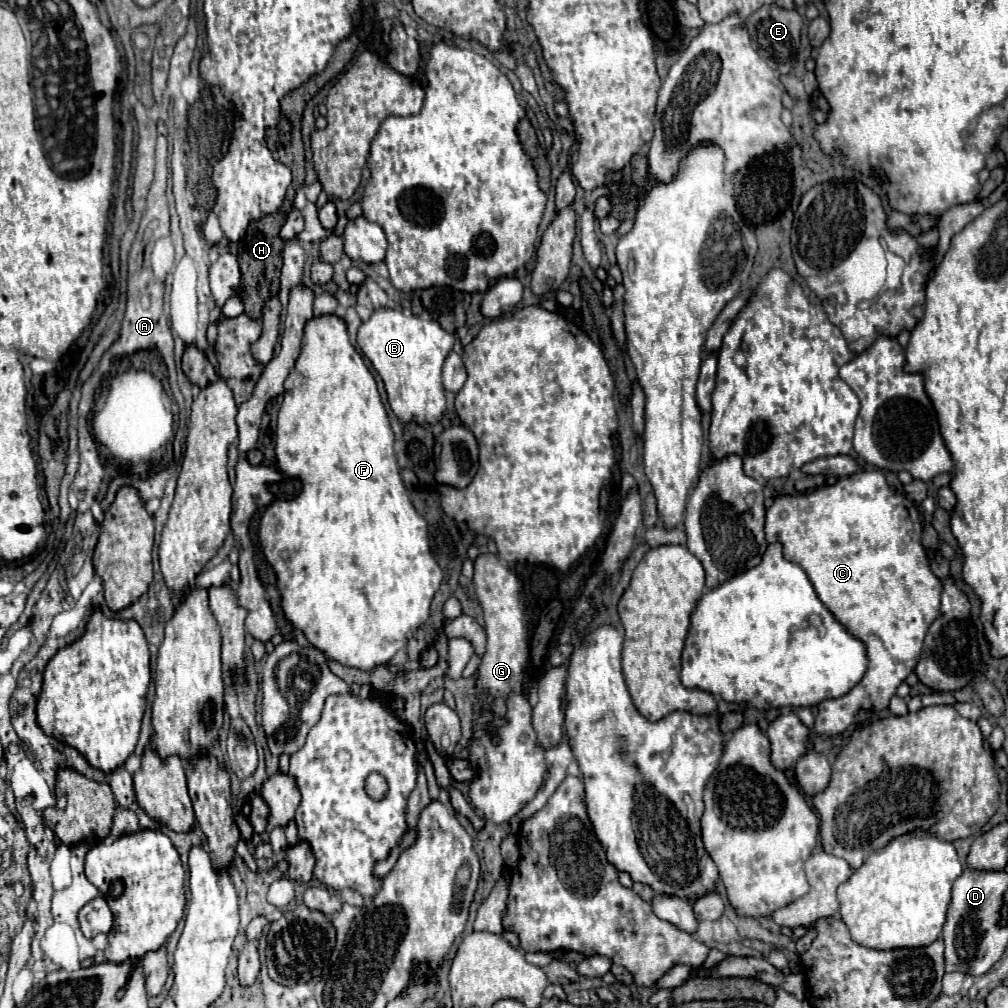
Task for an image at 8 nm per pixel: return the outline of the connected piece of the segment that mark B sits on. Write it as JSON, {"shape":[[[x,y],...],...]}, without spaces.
{"shape":[[[411,309],[374,310],[372,318],[362,322],[358,330],[358,344],[364,356],[382,376],[388,402],[396,418],[404,424],[436,424],[440,422],[446,400],[442,386],[442,364],[452,350],[456,336],[442,330],[438,321],[412,314]]]}

